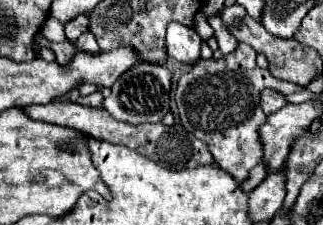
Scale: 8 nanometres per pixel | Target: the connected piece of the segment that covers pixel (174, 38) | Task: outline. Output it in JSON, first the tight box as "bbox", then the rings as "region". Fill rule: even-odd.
{"bbox":[167,23,201,63],"region":[[[171,23],[167,27],[167,51],[179,63],[195,63],[201,57],[201,39],[195,29]]]}

